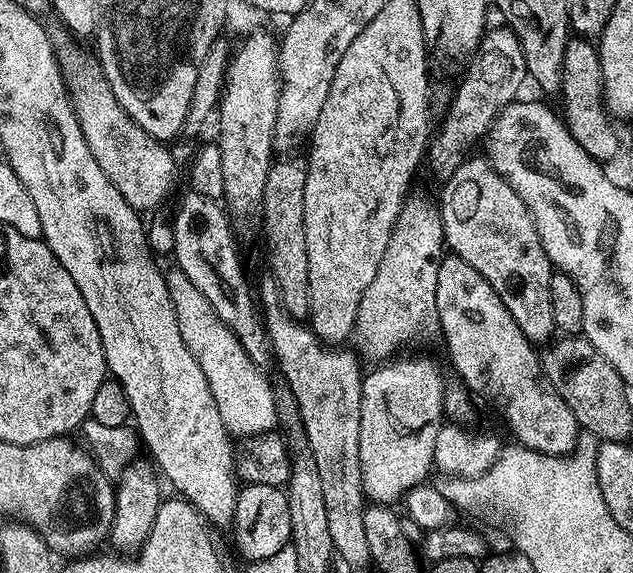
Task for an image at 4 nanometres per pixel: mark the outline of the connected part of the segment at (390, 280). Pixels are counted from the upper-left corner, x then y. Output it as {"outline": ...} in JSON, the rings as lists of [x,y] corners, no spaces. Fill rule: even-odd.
{"outline":[[[407,198],[392,229],[384,261],[380,261],[380,269],[372,285],[368,285],[358,310],[356,335],[362,338],[363,349],[378,359],[374,361],[397,356],[413,335],[422,335],[425,331],[430,335],[439,334],[436,277],[444,258],[445,241],[441,210],[426,199]]]}

